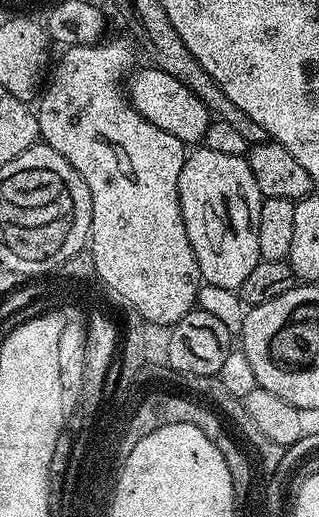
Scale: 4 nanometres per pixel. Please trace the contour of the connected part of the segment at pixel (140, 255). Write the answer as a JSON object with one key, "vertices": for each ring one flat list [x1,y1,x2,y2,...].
{"vertices":[[120,37,114,38,113,41,108,40,109,39,101,40,95,45,73,45,65,48,63,52,61,52,64,54,61,55,60,62,56,65,56,70,54,70,54,65,50,76,47,78,46,84,43,86,42,92,44,91,44,94,42,94,42,92,39,94,38,102,40,101,40,106,35,106,34,109,36,122,40,128,40,137,42,138,43,144,50,146,54,151,58,151,58,155,62,155,62,159,66,159,66,163,70,163,70,167,74,167,74,171,78,171,78,175,82,175,82,179,90,191,90,199,92,200,90,250,94,257,94,264,97,267,97,278,99,278,100,281,104,280,105,283,125,301,125,306,127,306,129,310,144,317,144,320,147,321,149,326,174,326,177,325,187,313,197,308,196,296,202,284,198,259,194,259,194,251,190,247,190,239,186,235,186,227,182,219,180,196,178,195,178,175,182,175,186,146,183,141,174,139,174,135,162,131,162,127,154,127,154,123,150,123,133,107,132,102,128,100,122,86,137,64,137,62,135,63,137,50,134,48,131,40,128,40,129,42,123,41]]}

